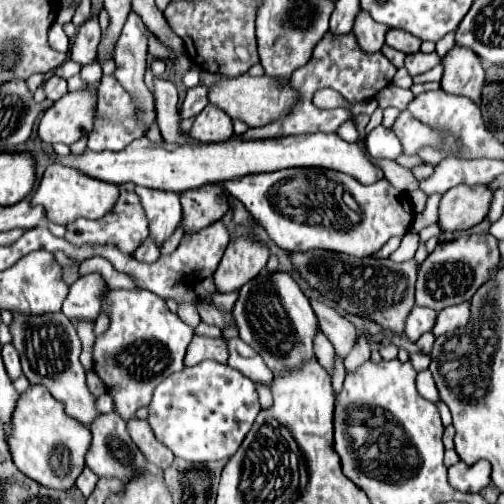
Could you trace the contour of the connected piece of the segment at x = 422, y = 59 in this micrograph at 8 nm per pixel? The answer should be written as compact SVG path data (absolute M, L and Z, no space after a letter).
M412 53L412 55L406 55L406 63L404 67L408 69L408 73L414 77L414 75L420 75L420 73L426 73L430 71L432 67L436 67L440 63L438 55L436 53Z

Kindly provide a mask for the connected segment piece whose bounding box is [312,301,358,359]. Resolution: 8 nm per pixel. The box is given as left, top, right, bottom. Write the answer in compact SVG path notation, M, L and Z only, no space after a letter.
M312 301L312 309L318 317L320 331L334 345L336 355L340 359L346 359L348 353L352 351L352 347L356 345L356 339L358 339L358 333L354 329L354 325L348 319L344 319L336 309L332 309L332 307L328 307L320 301Z

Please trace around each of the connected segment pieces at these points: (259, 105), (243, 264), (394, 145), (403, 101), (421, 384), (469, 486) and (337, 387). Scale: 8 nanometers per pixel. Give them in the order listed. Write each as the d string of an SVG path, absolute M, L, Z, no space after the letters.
M244 73L238 77L220 79L212 87L208 87L208 101L228 113L232 119L240 119L248 127L260 127L288 111L288 105L292 105L294 101L294 91L290 89L290 83L280 89L272 77L250 77L248 73Z
M238 237L234 239L216 273L214 273L214 283L218 293L230 293L230 291L240 291L244 283L254 279L266 265L268 261L268 249L254 241L254 237Z
M382 125L376 127L366 139L364 139L364 143L366 143L366 149L370 151L372 157L378 157L378 159L396 159L402 153L400 139L394 135L392 129L386 129Z
M388 85L384 87L378 95L376 95L376 101L378 101L378 107L380 109L386 109L386 107L396 107L396 109L406 109L406 105L414 99L412 91L410 89L400 89L396 85Z
M428 369L418 373L416 385L418 385L418 393L420 393L424 399L430 399L432 403L436 403L436 401L440 399L440 397L438 397L438 389L436 389L434 379L432 379L432 373L430 373Z
M458 461L448 469L448 481L458 491L480 493L490 483L490 463L478 461L474 465L466 465L464 461Z
M336 357L336 371L334 371L334 375L332 375L332 387L334 387L334 395L336 395L336 397L338 397L338 395L340 395L340 391L342 391L344 377L346 377L344 365L342 365L342 361Z

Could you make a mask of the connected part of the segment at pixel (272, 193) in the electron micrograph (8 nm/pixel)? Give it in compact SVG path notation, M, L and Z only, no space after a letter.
M282 169L276 173L254 173L224 183L224 189L244 203L252 217L268 231L270 239L286 251L308 251L314 247L346 253L352 257L374 255L390 237L404 237L412 225L414 211L406 191L396 189L388 179L360 185L358 179L332 169Z

